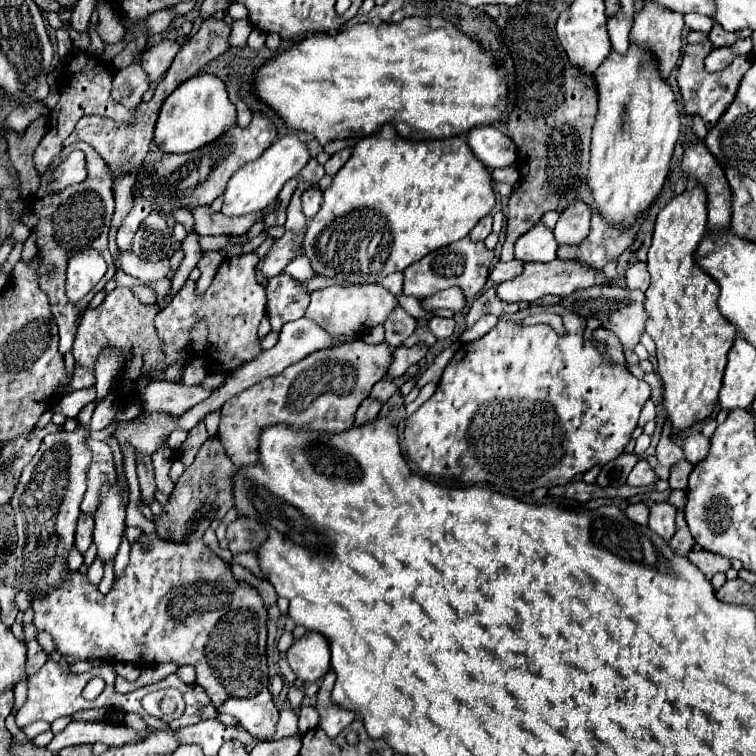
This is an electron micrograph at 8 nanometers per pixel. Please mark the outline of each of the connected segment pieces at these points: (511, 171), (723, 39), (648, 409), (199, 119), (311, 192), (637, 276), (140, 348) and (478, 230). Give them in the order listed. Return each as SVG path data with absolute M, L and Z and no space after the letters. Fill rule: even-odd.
M517 167L493 169L493 179L495 179L497 183L509 183L509 185L513 185L515 181L519 181L519 171L517 171Z
M719 23L713 25L713 29L709 31L709 39L715 47L727 47L727 45L733 45L737 39L743 39L743 37L749 37L751 35L751 29L741 29L741 31L725 31Z
M649 399L641 410L638 420L638 426L643 428L647 422L654 420L656 417L656 407L651 399Z
M199 73L183 81L183 85L165 99L155 127L155 143L163 153L189 153L219 137L237 121L235 117L235 105L227 97L225 83L215 75Z
M309 187L309 189L303 191L301 201L303 201L303 213L305 213L305 217L311 219L319 211L319 207L323 203L323 197L321 197L321 191L317 187Z
M635 263L633 267L627 269L627 287L629 289L641 289L647 291L649 287L649 271L647 271L647 263Z
M127 287L113 289L111 293L107 293L105 301L99 307L87 309L87 313L83 313L83 319L75 337L75 345L73 345L73 357L77 365L95 373L95 363L101 351L105 347L111 347L113 351L121 355L123 369L121 369L119 383L129 391L129 395L137 395L139 389L145 389L151 381L165 381L163 379L165 371L157 367L159 361L165 357L163 353L165 345L153 325L153 317L157 313L159 313L159 307L155 303L153 305L141 303L131 289Z
M487 215L487 217L483 217L473 229L471 229L471 233L469 233L469 239L471 241L485 241L485 237L491 233L491 223L493 223L493 217L491 215Z

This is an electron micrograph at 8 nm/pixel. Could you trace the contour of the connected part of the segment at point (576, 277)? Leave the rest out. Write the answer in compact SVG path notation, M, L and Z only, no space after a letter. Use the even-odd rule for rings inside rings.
M555 259L551 263L525 263L523 273L503 281L497 285L497 297L505 303L533 303L545 295L559 295L559 297L567 297L571 295L575 289L583 289L583 287L591 287L591 285L601 285L603 283L603 275L599 271L591 271L587 267L583 267L577 261L563 261L563 259Z

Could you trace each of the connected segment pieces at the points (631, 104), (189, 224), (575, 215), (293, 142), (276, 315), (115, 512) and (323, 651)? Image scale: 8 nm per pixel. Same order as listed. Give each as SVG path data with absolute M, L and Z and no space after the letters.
M631 43L629 45L629 51L625 55L619 55L615 49L609 51L607 59L599 65L599 69L595 71L595 81L597 81L597 93L599 93L599 111L597 111L597 117L595 117L595 127L593 127L593 141L591 141L591 165L589 165L589 185L591 185L591 191L593 191L593 205L597 211L601 211L601 215L615 223L615 225L633 225L635 223L635 217L639 213L643 213L649 203L659 195L665 179L667 179L667 173L669 173L669 165L671 165L671 157L673 157L673 149L675 149L675 141L679 137L679 107L677 107L677 99L675 99L675 93L673 89L669 87L669 83L661 77L659 73L659 65L657 65L657 59L639 43Z
M175 209L175 211L173 211L173 217L175 217L175 221L181 223L187 231L193 231L193 217L191 217L191 213L189 213L187 209Z
M577 201L561 213L553 234L559 245L579 244L589 235L592 209Z
M283 135L277 139L259 159L245 163L227 183L227 189L223 193L223 209L221 213L227 217L235 215L247 215L247 213L257 213L259 209L265 209L277 201L277 195L281 187L291 179L297 177L299 171L307 165L309 161L309 149L307 143L301 141L297 135Z
M281 273L269 279L267 285L267 313L273 331L279 331L285 323L305 315L309 293L291 275Z
M103 485L101 505L95 515L95 533L93 543L97 545L97 559L103 565L111 563L117 555L123 531L125 531L125 505L127 505L127 487L121 485Z
M307 631L301 639L297 639L287 651L287 661L293 673L307 685L315 683L331 669L329 659L331 657L329 657L327 639L311 631Z

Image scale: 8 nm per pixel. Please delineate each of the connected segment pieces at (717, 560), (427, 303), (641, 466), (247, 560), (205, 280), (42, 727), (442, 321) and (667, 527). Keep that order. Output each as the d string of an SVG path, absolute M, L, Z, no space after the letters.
M689 551L689 553L687 553L687 559L689 559L691 563L695 563L695 565L705 573L707 579L711 579L715 573L725 573L725 571L729 569L729 559L727 559L727 557L711 555L711 553L707 553L707 551L699 551L699 553Z
M449 287L423 299L423 309L451 309L455 313L461 313L465 305L467 299L459 287Z
M639 459L639 463L633 467L633 471L629 473L627 483L633 487L647 487L647 485L655 485L659 481L659 477L655 475L655 471L651 469L651 465L647 463L647 459Z
M239 553L239 555L235 555L227 565L231 567L233 563L239 563L239 565L243 565L243 567L247 567L253 575L263 577L263 573L261 573L261 569L259 569L259 565L257 565L257 557L255 557L255 553Z
M207 251L207 253L203 253L203 259L197 263L197 267L201 269L201 277L195 283L195 293L197 295L203 295L207 291L207 287L211 285L213 277L215 277L215 271L217 271L217 267L219 267L221 261L223 261L223 255L219 251Z
M37 721L22 728L22 731L26 734L26 736L30 740L33 740L37 735L40 735L41 733L44 733L49 729L50 729L49 723L44 721Z
M431 317L427 327L431 329L431 333L437 337L437 339L445 339L453 333L453 327L455 327L455 321L453 319L445 319L445 317Z
M655 503L649 513L649 529L669 541L675 533L675 513L677 509L669 503Z

